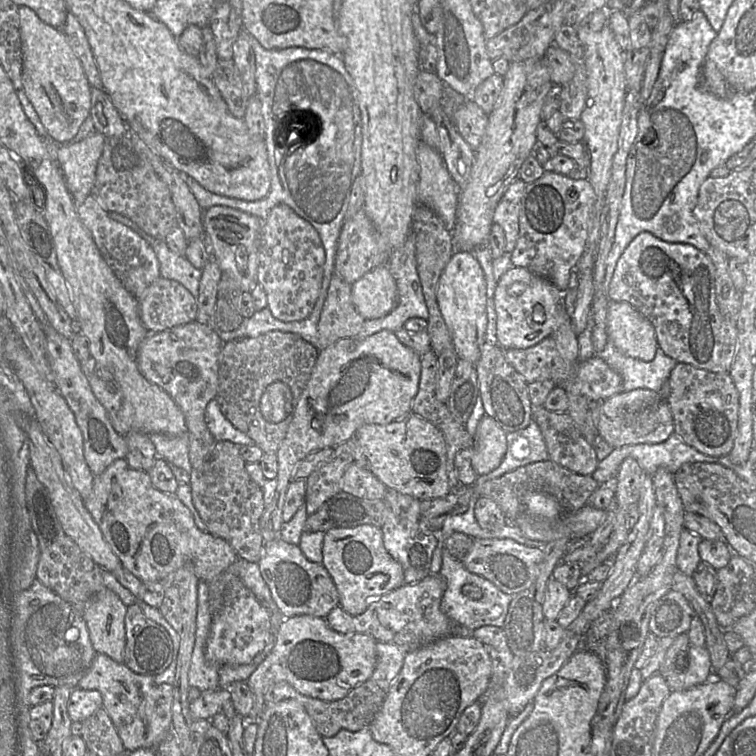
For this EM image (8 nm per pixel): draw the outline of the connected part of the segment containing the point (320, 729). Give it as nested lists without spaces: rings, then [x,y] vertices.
[[[368,679],[356,686],[342,699],[335,701],[323,701],[317,698],[300,694],[287,682],[278,682],[272,685],[265,694],[265,705],[274,704],[283,700],[292,699],[300,703],[311,718],[317,732],[322,737],[332,737],[340,730],[345,729],[351,732],[361,730],[368,726],[386,697],[384,692],[373,680]]]

